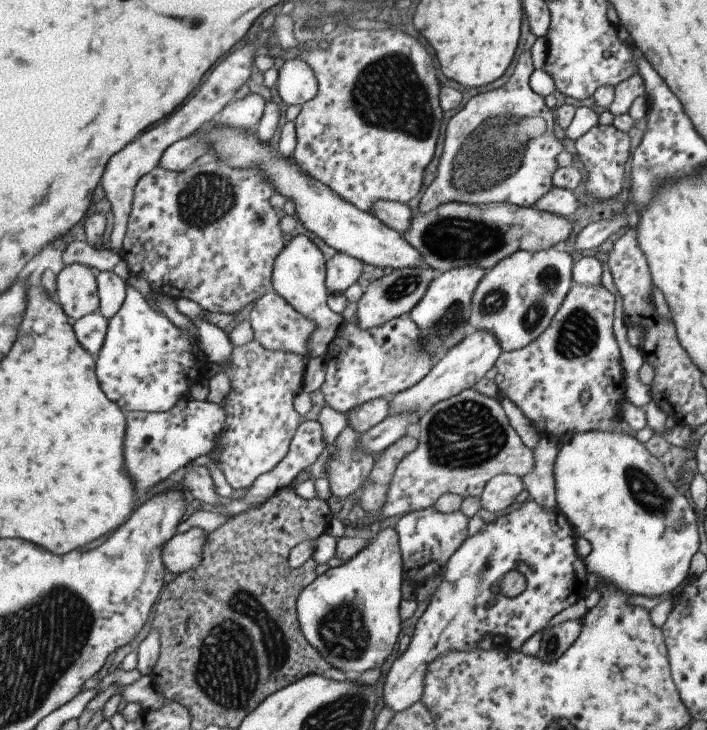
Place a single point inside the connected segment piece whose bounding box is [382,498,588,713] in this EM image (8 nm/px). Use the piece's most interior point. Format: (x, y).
(540, 545)

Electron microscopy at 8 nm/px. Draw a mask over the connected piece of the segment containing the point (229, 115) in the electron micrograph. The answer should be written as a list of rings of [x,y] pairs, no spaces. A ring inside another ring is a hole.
[[[249,93],[245,98],[233,98],[212,120],[211,124],[223,124],[225,128],[254,130],[261,119],[265,101],[259,94]]]

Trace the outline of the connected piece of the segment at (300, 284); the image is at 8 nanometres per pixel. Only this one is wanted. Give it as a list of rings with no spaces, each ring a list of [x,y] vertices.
[[[299,234],[294,238],[288,238],[285,246],[283,246],[283,250],[275,256],[275,261],[273,262],[272,272],[270,275],[271,286],[273,287],[273,291],[285,300],[287,304],[291,306],[294,310],[297,310],[301,316],[305,316],[309,322],[313,322],[316,327],[315,332],[311,332],[309,334],[309,338],[307,338],[307,356],[305,360],[309,358],[315,358],[315,356],[322,356],[327,352],[327,346],[329,342],[333,340],[335,337],[335,332],[337,328],[343,324],[343,318],[341,315],[334,314],[328,310],[326,304],[326,297],[329,295],[324,288],[325,281],[325,261],[323,260],[323,256],[319,249],[307,238],[307,236],[303,236],[303,234]]]

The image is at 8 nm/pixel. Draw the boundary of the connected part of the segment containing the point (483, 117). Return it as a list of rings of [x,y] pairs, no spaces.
[[[529,50],[519,54],[515,62],[515,70],[509,80],[493,90],[479,92],[469,98],[459,112],[455,112],[443,138],[441,157],[436,159],[433,168],[436,169],[435,178],[425,188],[419,204],[417,214],[433,212],[447,202],[473,204],[510,203],[519,207],[533,207],[553,187],[553,172],[557,170],[556,156],[567,150],[566,142],[558,140],[553,131],[553,110],[545,106],[543,96],[535,94],[529,88],[529,77],[534,71]]]

